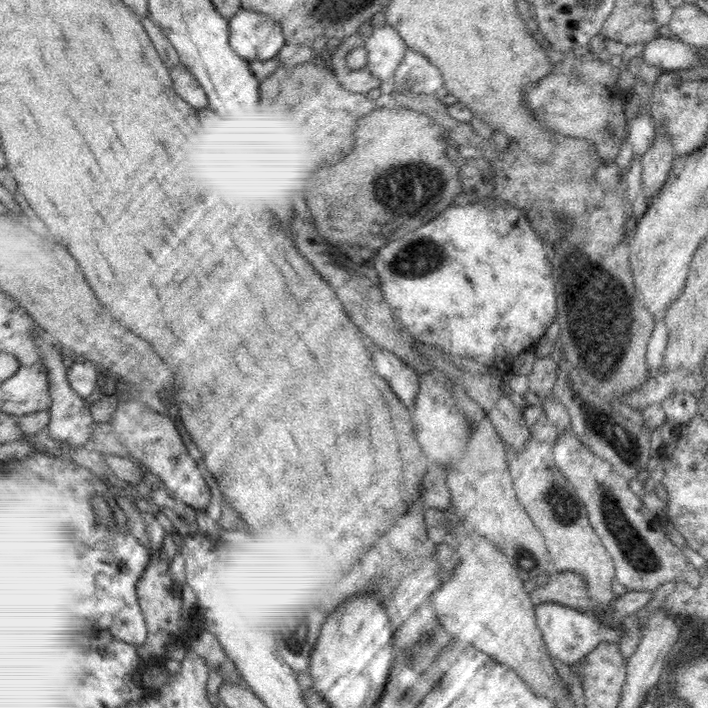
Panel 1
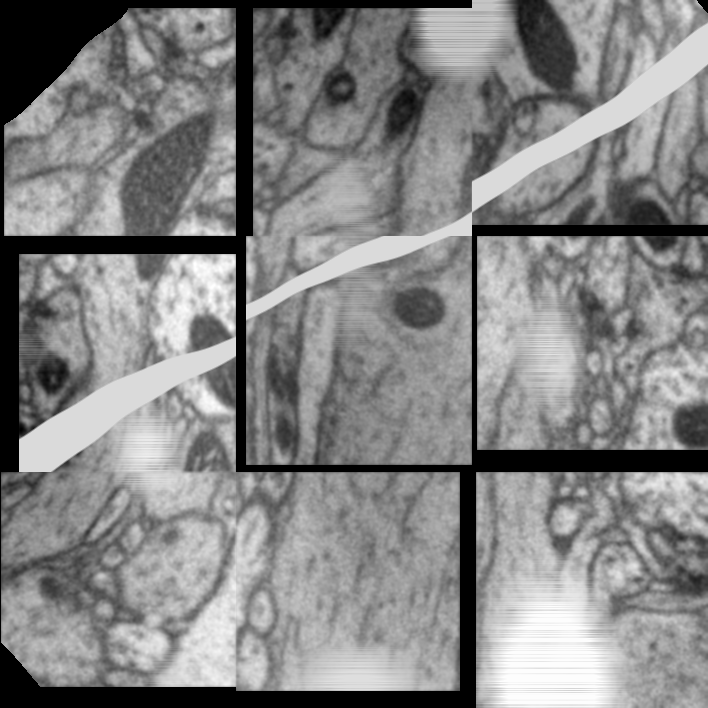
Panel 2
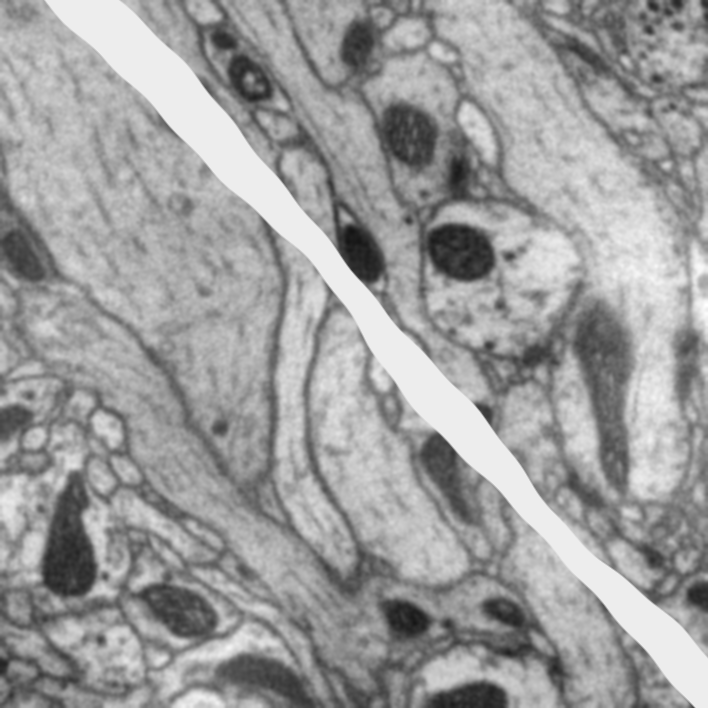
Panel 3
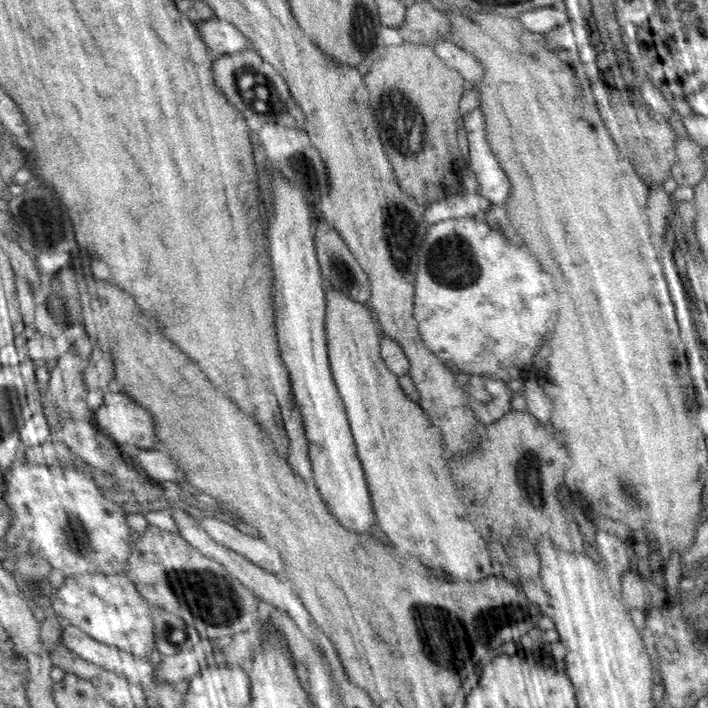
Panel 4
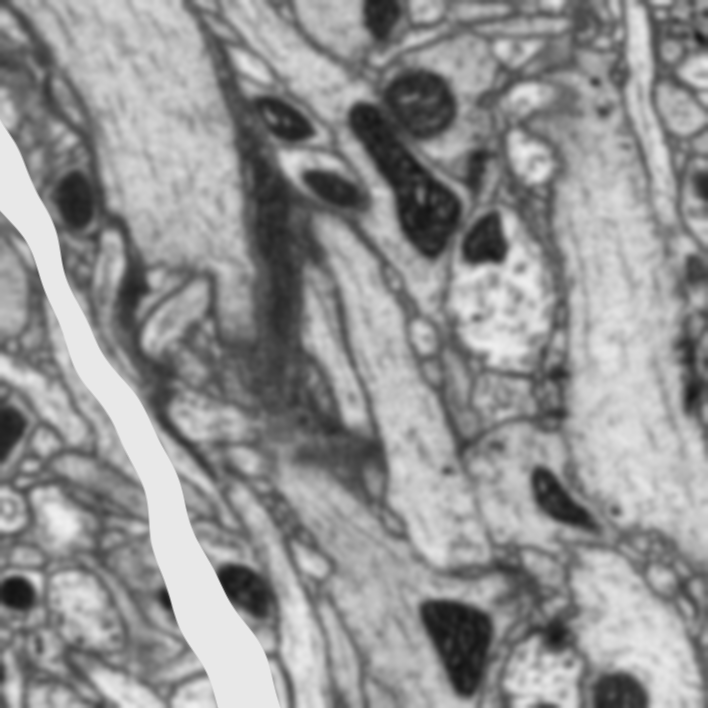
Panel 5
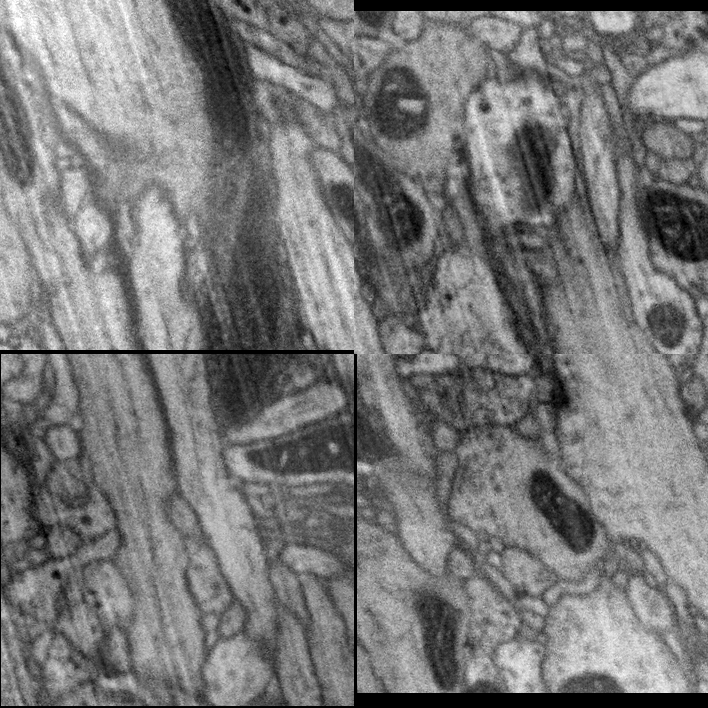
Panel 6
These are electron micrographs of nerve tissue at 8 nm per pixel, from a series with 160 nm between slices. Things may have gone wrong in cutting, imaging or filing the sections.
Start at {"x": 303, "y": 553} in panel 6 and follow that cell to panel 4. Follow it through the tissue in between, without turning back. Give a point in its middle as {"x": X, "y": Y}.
{"x": 258, "y": 551}

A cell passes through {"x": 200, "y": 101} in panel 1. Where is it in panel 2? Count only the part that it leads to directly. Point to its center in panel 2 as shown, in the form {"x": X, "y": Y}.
{"x": 252, "y": 660}

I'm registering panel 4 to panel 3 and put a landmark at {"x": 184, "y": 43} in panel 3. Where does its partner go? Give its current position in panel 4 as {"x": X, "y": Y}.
{"x": 179, "y": 68}

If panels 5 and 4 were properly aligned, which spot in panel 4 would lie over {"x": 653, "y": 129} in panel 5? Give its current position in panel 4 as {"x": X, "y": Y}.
{"x": 632, "y": 156}

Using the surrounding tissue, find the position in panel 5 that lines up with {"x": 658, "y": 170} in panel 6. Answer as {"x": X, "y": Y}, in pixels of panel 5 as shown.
{"x": 684, "y": 139}

